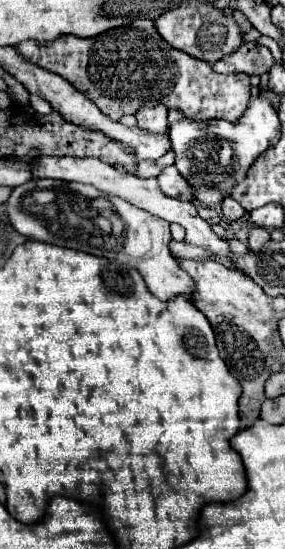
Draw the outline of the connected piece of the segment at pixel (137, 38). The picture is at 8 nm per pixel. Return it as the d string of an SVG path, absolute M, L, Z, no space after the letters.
M137 19L131 25L115 27L93 39L65 35L53 43L23 41L17 49L27 61L61 75L113 121L135 113L143 105L175 107L195 121L237 121L251 97L249 75L219 75L209 63L169 47L169 43L159 37L151 19Z

